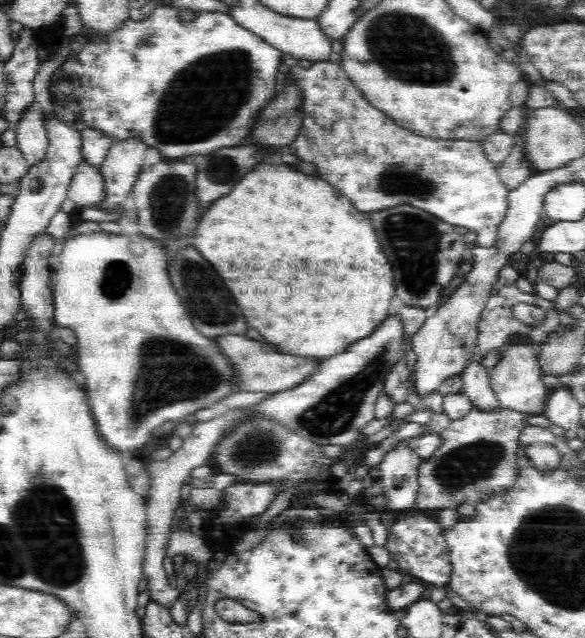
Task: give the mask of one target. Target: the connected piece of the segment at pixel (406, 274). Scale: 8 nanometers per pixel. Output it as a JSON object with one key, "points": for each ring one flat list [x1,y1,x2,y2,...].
{"points":[[409,205,371,213,369,219,373,225,377,225,375,231,379,235,379,243,393,270,395,297,399,297,399,301,404,306,421,307,428,311,439,307,444,299,443,289,451,283,453,276,457,275,457,270,462,263,461,257,467,249,464,236,459,235,455,227,452,235,442,236,441,229,445,227,445,223,441,219]]}

